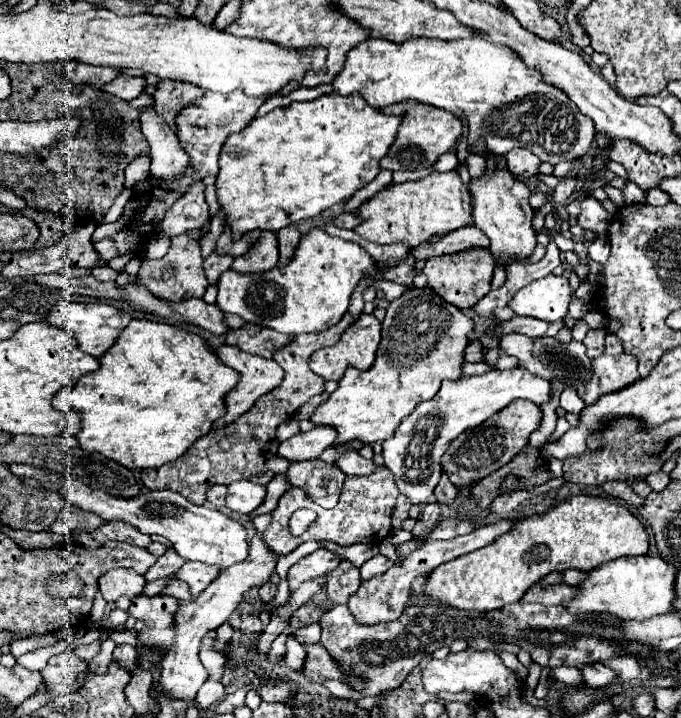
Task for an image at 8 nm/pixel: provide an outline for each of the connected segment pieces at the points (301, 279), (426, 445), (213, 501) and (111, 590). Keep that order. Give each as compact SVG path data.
M313 228L301 238L295 258L285 268L273 268L263 274L223 272L217 284L217 306L223 312L237 314L247 322L283 334L297 336L303 332L321 332L343 318L349 298L365 274L369 278L377 276L377 264L365 248L357 242L329 236L321 228Z
M521 368L491 370L483 376L469 376L469 378L463 376L455 382L443 380L437 396L431 400L425 400L421 404L421 408L415 410L413 416L409 416L401 422L395 436L383 442L385 466L395 474L399 492L405 494L411 504L429 500L433 496L433 488L437 486L439 476L443 472L441 456L459 434L463 434L469 428L479 426L481 422L491 418L495 412L503 410L515 398L525 398L535 404L547 402L549 388L551 388L551 384L547 380L537 378Z
M213 484L209 490L207 490L207 504L211 508L223 508L225 506L225 496L227 496L227 486L221 486L221 484Z
M115 568L99 578L99 590L107 602L115 602L123 596L131 600L143 592L145 584L145 576L131 572L129 568Z

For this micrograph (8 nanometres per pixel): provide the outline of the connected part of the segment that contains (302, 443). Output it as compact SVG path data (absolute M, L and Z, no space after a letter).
M315 426L309 432L299 432L293 438L279 444L279 456L301 462L301 460L313 460L319 458L321 452L335 442L335 428L327 426Z

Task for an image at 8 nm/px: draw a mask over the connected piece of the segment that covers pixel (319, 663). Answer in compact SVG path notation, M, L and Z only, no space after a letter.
M303 644L307 658L303 664L303 674L317 684L323 684L327 680L339 680L349 684L351 676L343 676L343 670L339 668L339 664L335 664L335 660L331 660L331 656L327 656L327 650L323 648L323 644Z

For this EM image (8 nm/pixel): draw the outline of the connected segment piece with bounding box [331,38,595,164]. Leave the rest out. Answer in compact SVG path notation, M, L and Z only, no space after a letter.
M369 38L347 52L345 66L339 76L335 76L331 86L333 92L341 96L351 96L353 92L361 94L367 104L377 110L403 100L419 100L437 108L445 108L467 118L469 144L471 140L483 140L483 144L487 144L487 148L499 156L505 156L513 148L529 148L543 162L557 164L567 158L581 158L585 152L589 152L595 138L593 120L583 116L563 90L545 84L541 74L535 68L527 68L523 60L515 56L515 52L487 42L485 38L463 38L449 42L419 38L407 40L403 44L387 42L383 38Z

